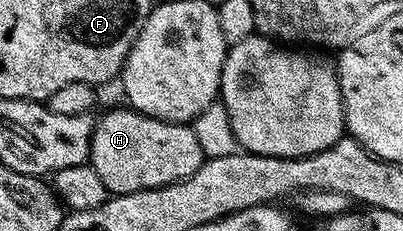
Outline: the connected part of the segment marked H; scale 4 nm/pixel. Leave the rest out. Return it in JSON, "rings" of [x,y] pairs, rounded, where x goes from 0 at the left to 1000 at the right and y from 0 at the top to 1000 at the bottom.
{"rings":[[[323,463],[285,468],[236,519],[221,710],[248,758],[268,835],[308,848],[362,814],[404,814],[469,771],[506,701],[506,667],[464,537],[382,519]]]}

